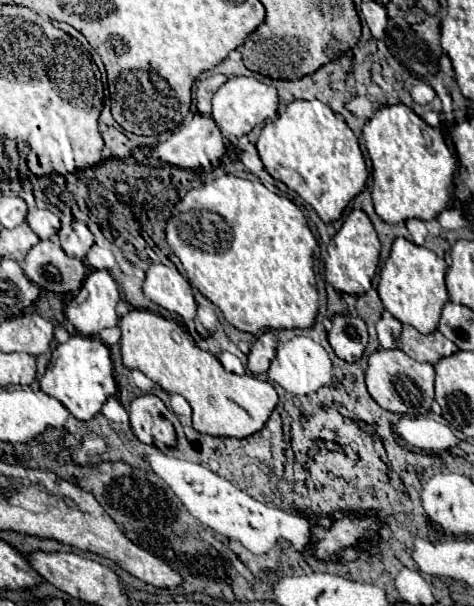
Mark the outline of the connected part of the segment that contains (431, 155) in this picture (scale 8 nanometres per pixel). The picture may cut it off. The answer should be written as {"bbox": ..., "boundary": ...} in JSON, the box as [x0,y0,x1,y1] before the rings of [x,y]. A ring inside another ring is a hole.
{"bbox":[362,104,457,224],"boundary":[[[396,104],[376,110],[364,124],[362,134],[372,161],[372,202],[376,214],[388,224],[410,218],[434,220],[449,204],[457,169],[457,159],[442,132],[430,128],[408,106]]]}

